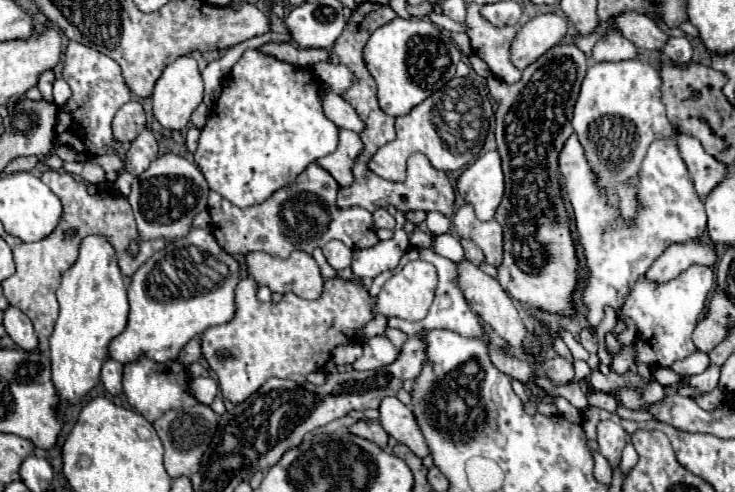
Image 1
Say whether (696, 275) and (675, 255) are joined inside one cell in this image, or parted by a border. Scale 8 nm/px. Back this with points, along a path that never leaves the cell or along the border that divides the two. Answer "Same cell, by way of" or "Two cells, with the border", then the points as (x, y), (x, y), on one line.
Two cells, with the border (664, 283), (674, 280), (675, 277), (680, 276), (684, 270), (687, 270), (694, 264), (703, 264), (714, 268)

